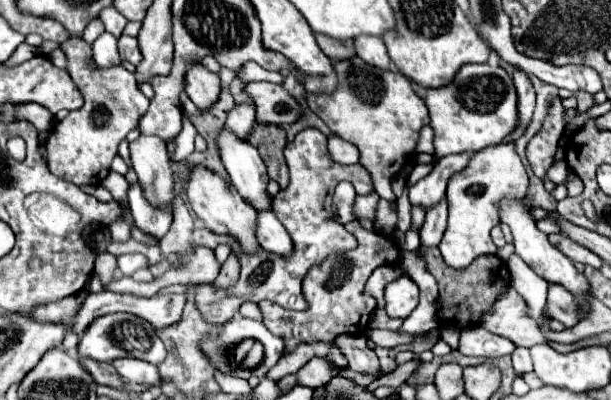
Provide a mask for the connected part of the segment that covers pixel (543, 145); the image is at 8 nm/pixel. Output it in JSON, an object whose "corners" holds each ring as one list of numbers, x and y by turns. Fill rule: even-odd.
{"corners":[[556,97,552,100,550,115,546,117,540,133,532,137,532,141,528,143,528,149,526,149,528,161,530,161,536,177,544,179,546,171,554,163,552,157,554,157,558,139,562,137,562,131,564,131,564,107,560,98]]}

